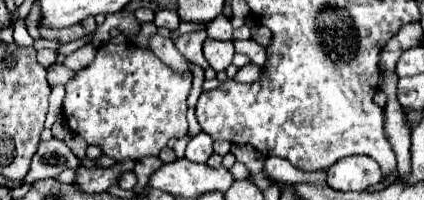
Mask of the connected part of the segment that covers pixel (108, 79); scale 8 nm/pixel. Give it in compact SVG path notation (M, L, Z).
M106 44L98 48L90 66L76 72L66 82L64 116L70 130L82 136L88 144L102 148L102 152L114 160L140 160L144 156L158 156L170 138L182 138L188 132L186 98L192 88L190 74L178 74L158 60L150 50L142 50L134 44Z

